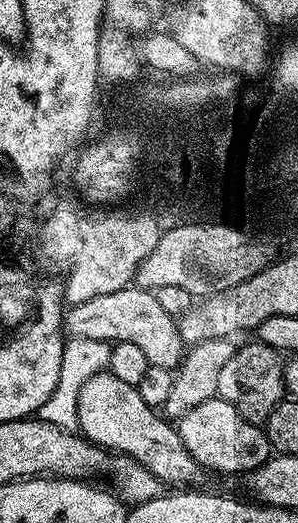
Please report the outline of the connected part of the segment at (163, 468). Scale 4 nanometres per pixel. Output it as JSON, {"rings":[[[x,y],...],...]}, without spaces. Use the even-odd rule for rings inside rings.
{"rings":[[[98,371],[85,385],[77,397],[77,417],[79,418],[78,430],[84,439],[90,439],[97,447],[104,448],[112,453],[127,455],[136,459],[149,473],[153,473],[160,482],[179,483],[175,485],[195,485],[201,474],[201,468],[196,459],[185,449],[185,441],[181,441],[178,430],[156,408],[145,405],[138,387],[125,385],[118,377],[113,377],[111,372]]]}

